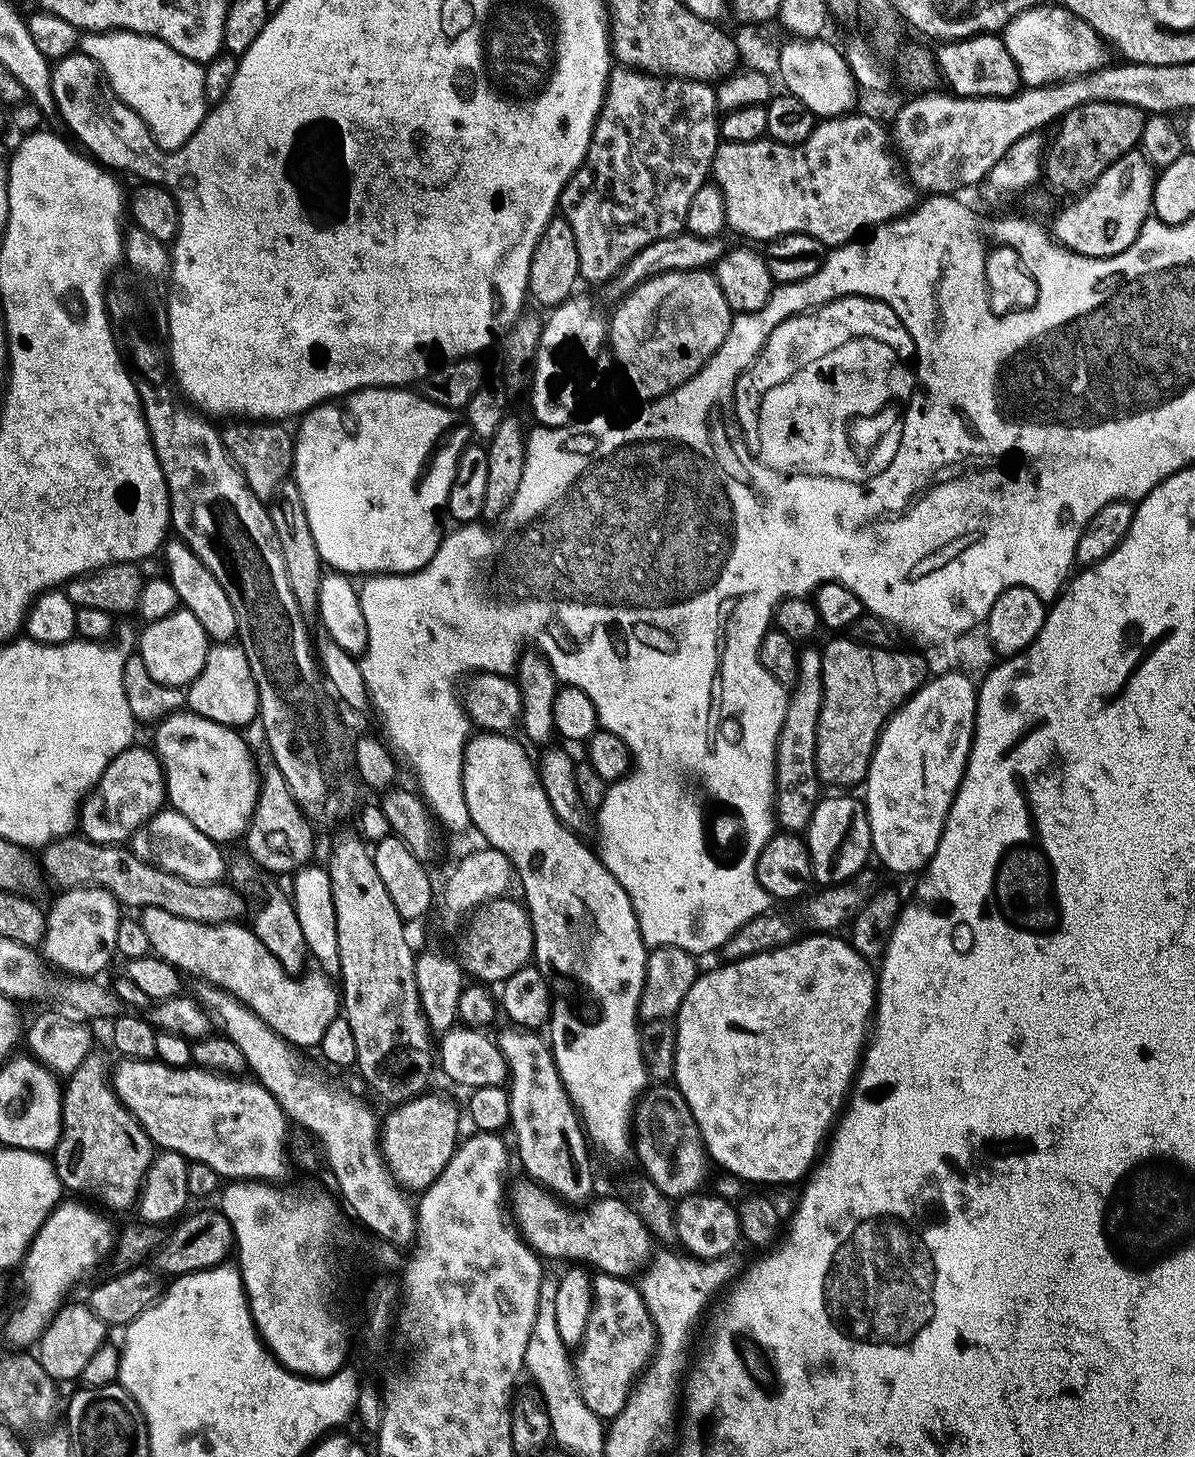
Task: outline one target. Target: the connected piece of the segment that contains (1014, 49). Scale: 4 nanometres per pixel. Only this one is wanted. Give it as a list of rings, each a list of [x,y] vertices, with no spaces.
[[[1041,4],[1016,16],[1004,29],[1002,39],[1027,87],[1052,87],[1065,80],[1089,76],[1108,62],[1104,42],[1097,32],[1085,20],[1058,4]]]

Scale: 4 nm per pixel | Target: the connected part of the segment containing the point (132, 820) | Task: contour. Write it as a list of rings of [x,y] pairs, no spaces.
[[[139,746],[127,748],[106,770],[106,774],[100,780],[98,787],[93,790],[88,799],[84,801],[78,817],[78,828],[83,839],[91,844],[111,844],[124,846],[131,841],[132,837],[152,821],[159,812],[165,811],[168,798],[168,781],[164,778],[164,766],[160,762],[155,751]]]

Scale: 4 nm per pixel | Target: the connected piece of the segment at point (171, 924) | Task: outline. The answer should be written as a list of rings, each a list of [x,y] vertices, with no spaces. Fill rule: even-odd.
[[[157,908],[147,909],[142,923],[146,934],[150,934],[153,953],[159,959],[172,964],[181,973],[201,976],[201,981],[223,988],[261,1016],[293,1048],[319,1049],[324,1033],[315,1030],[300,1032],[300,1027],[306,1024],[306,1014],[301,1009],[298,988],[284,972],[278,958],[262,944],[251,927],[198,924]]]

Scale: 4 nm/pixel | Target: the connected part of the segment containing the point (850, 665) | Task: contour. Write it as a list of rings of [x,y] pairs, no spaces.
[[[832,638],[823,649],[824,701],[817,734],[817,774],[821,785],[852,790],[865,783],[884,727],[902,705],[930,680],[923,655],[871,648],[851,638]]]

